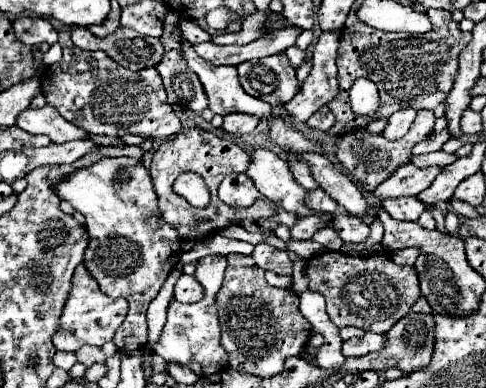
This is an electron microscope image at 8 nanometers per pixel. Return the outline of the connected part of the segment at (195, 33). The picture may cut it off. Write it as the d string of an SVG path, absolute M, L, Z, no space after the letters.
M182 19L182 27L184 27L184 37L190 39L194 45L212 39L210 33L206 33L194 19Z

